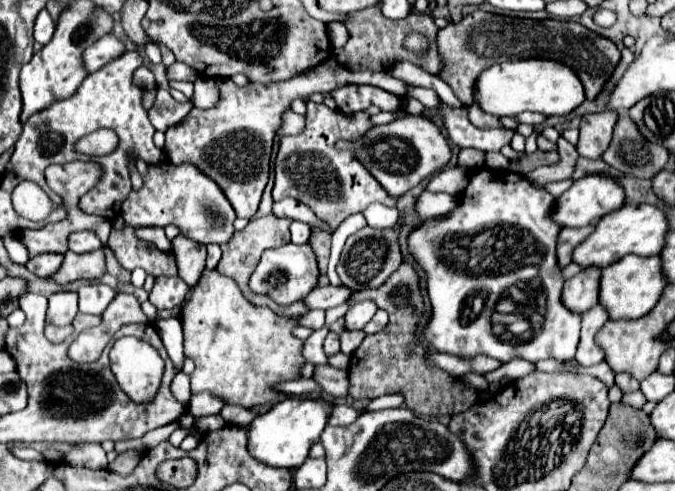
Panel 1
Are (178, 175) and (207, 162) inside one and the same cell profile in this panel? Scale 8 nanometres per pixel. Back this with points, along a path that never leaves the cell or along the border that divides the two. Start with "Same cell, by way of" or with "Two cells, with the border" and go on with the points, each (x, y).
Two cells, with the border (167, 161), (176, 166), (192, 164), (192, 166), (199, 168), (200, 172), (208, 175), (208, 178), (211, 178), (220, 187), (224, 196), (227, 197)

